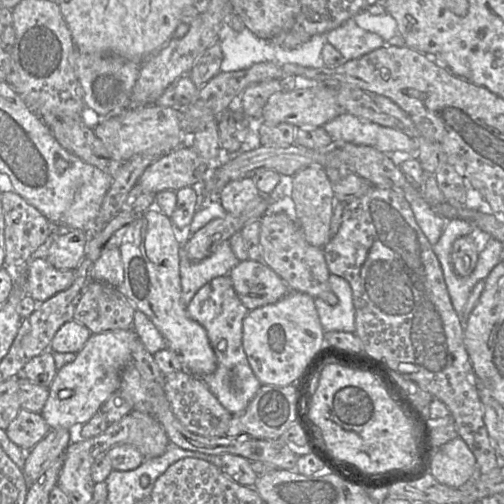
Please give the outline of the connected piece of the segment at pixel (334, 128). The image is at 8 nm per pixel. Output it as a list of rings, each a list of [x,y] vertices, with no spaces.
[[[341,112],[323,125],[334,143],[371,146],[381,152],[405,151],[417,154],[417,142],[401,129],[384,127]]]

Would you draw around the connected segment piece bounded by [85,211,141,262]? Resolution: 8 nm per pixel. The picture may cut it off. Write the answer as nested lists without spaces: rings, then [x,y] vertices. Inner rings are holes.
[[[120,211],[101,232],[89,237],[85,246],[85,257],[95,262],[105,251],[120,248],[130,224],[140,216]]]

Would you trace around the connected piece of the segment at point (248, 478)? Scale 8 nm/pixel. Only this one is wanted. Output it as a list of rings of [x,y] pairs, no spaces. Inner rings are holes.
[[[201,453],[201,458],[214,464],[238,484],[254,487],[258,475],[251,467],[251,461],[234,454],[210,455]]]

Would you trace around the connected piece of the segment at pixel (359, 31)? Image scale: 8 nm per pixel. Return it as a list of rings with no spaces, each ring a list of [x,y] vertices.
[[[353,19],[327,32],[326,40],[340,52],[345,61],[357,59],[386,45],[380,36],[358,27]]]

